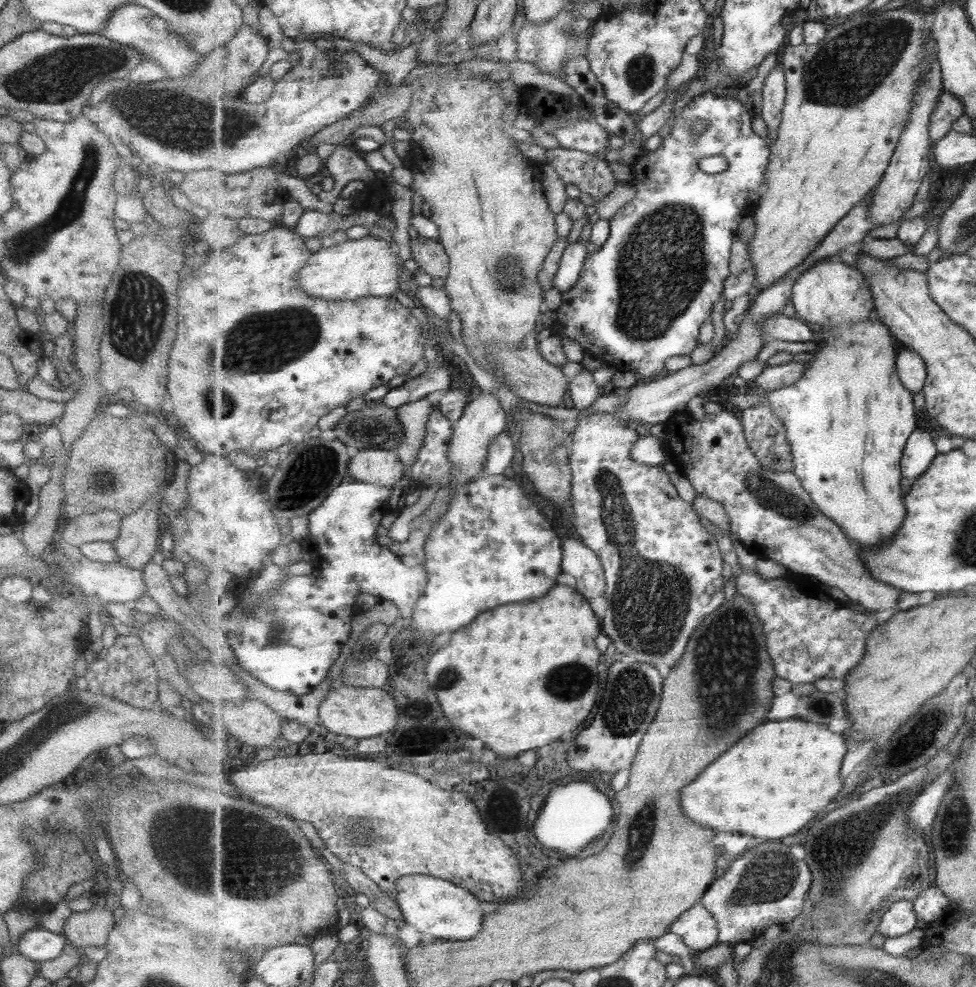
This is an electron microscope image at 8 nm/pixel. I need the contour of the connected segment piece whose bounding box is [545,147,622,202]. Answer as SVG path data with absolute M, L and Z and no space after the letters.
M557 147L547 149L545 158L545 164L554 168L565 184L574 184L595 202L605 200L622 183L609 168L609 161L587 152Z

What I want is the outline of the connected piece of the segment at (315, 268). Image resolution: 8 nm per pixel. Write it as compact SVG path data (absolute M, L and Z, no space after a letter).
M367 235L357 240L347 240L339 245L333 245L330 248L322 248L313 254L309 263L302 268L298 274L300 278L299 286L301 290L309 294L309 298L325 299L336 301L339 299L355 300L357 298L373 297L394 297L399 292L399 276L397 270L403 272L405 260L397 256L395 244L385 242L383 239Z

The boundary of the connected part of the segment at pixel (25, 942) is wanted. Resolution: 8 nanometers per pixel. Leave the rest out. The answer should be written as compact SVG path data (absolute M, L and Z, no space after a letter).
M33 927L17 939L17 953L37 963L55 958L67 944L63 934L53 934L43 927Z

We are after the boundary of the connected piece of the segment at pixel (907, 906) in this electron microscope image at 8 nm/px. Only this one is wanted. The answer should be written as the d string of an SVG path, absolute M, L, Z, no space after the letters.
M914 901L896 902L884 916L878 932L885 937L897 938L909 934L919 924Z

